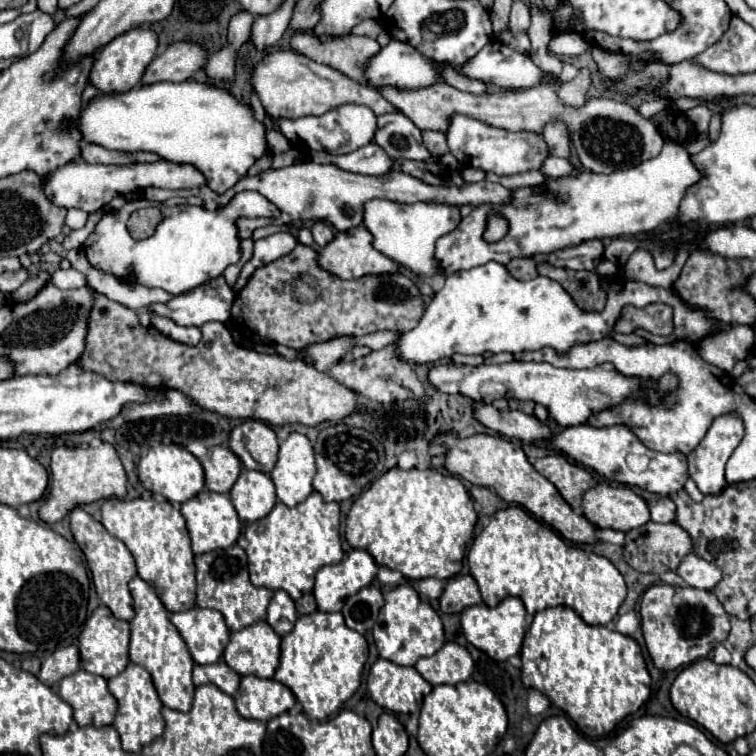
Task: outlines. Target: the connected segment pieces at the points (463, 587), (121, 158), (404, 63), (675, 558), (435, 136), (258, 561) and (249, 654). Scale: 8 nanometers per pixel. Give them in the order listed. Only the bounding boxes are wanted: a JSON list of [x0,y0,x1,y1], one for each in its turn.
[[439,575,481,613],[79,141,159,165],[363,39,443,89],[625,523,693,573],[421,131,447,157],[245,491,343,599],[225,621,279,677]]

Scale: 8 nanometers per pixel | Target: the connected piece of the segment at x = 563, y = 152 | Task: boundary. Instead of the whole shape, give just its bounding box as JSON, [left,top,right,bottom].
[543,123,571,159]

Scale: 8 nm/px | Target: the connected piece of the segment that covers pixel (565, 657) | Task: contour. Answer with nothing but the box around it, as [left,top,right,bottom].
[521,607,651,739]

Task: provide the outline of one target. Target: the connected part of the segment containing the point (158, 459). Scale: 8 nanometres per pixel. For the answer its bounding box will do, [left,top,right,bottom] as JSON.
[139,445,205,503]

